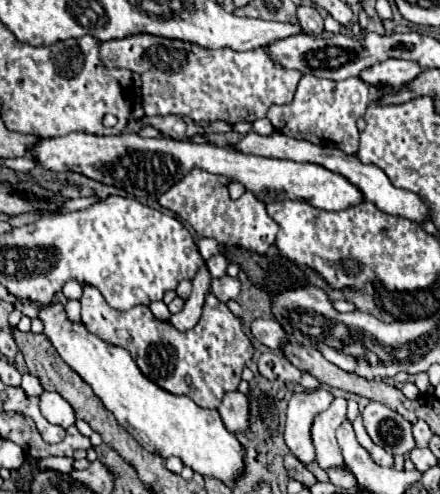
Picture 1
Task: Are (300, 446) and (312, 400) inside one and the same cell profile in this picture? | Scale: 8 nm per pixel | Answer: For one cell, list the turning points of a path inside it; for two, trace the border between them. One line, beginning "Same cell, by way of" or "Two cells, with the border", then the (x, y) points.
Same cell, by way of (302, 422)

